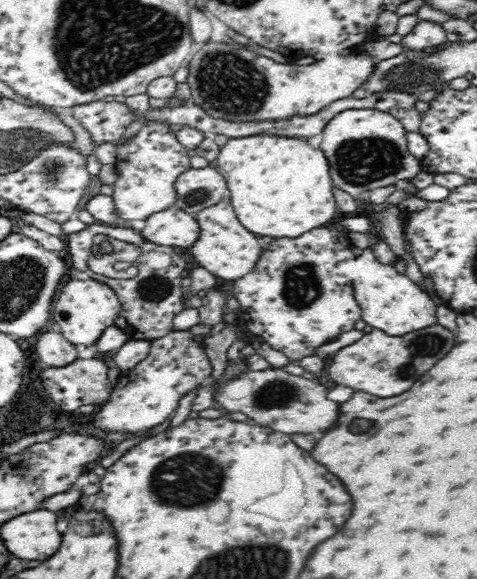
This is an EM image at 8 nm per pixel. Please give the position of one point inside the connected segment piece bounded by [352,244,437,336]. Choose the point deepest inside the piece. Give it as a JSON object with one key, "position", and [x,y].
{"position":[388,300]}

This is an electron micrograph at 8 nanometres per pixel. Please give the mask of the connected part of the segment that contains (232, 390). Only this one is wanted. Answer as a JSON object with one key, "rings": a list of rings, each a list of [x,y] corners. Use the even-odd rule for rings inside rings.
{"rings":[[[283,369],[246,371],[234,378],[220,381],[214,388],[214,402],[230,413],[242,412],[251,422],[268,426],[284,434],[310,434],[314,430],[328,430],[338,420],[338,404],[328,400],[328,390],[322,384],[301,376],[294,376]]]}

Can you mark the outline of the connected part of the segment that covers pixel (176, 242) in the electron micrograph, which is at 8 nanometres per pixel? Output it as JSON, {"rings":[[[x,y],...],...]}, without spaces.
{"rings":[[[175,206],[151,214],[140,232],[148,242],[163,247],[186,248],[192,246],[200,236],[198,221],[193,215]]]}

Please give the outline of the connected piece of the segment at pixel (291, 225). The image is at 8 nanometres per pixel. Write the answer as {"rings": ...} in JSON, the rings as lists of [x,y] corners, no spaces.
{"rings":[[[250,135],[244,138],[228,139],[220,147],[220,153],[213,165],[222,174],[228,187],[228,199],[234,208],[238,221],[258,237],[298,238],[308,231],[325,226],[336,216],[338,206],[332,193],[328,160],[322,149],[311,148],[306,139],[286,138],[278,135]]]}

